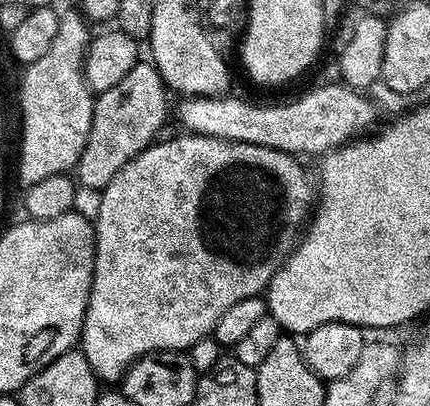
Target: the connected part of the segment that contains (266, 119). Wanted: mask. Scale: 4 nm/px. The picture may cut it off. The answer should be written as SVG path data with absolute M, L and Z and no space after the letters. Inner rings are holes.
M342 83L311 89L296 101L284 105L250 105L239 97L189 97L180 100L179 121L186 132L200 137L220 137L222 141L244 141L264 145L282 153L326 155L362 134L375 121L375 109L362 92Z

